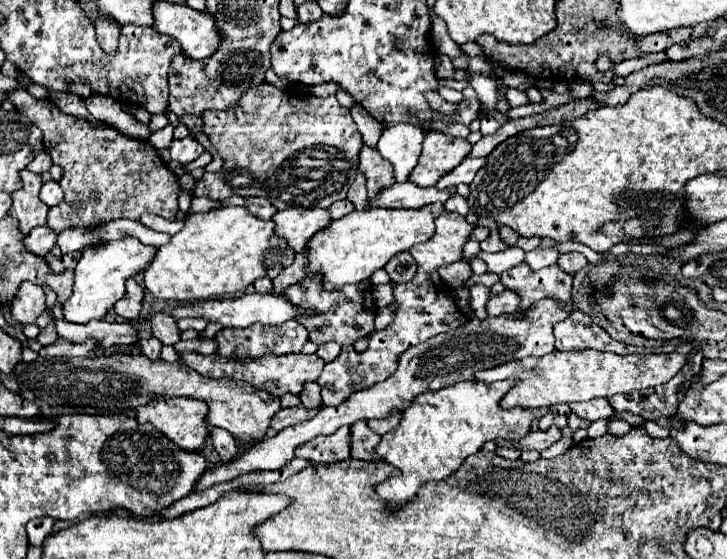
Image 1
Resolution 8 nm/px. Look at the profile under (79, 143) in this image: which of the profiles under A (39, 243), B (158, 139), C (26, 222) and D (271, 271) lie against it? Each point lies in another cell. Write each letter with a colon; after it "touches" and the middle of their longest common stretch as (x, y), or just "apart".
A: touches (51, 228)
B: touches (153, 145)
C: touches (47, 215)
D: touches (179, 193)

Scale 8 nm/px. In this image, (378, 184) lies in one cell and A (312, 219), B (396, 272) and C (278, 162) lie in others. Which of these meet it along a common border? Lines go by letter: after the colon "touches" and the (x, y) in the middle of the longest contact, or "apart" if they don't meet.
A: apart
B: apart
C: touches (358, 157)

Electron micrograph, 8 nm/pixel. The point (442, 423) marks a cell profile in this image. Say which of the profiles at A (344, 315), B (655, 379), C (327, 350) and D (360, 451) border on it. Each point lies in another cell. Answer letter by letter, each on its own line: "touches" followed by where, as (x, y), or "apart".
A: apart
B: touches (505, 393)
C: apart
D: touches (376, 446)

